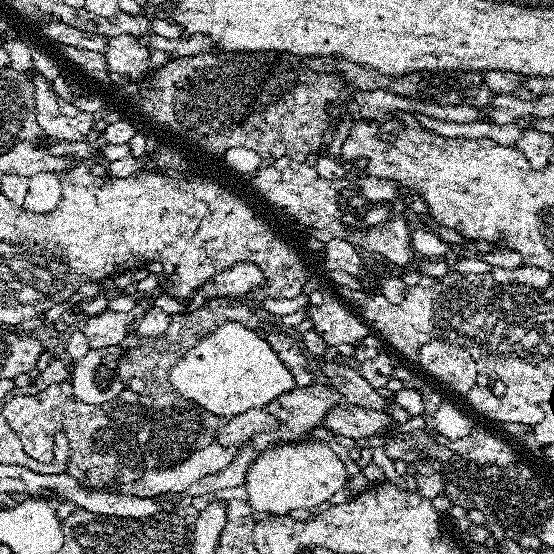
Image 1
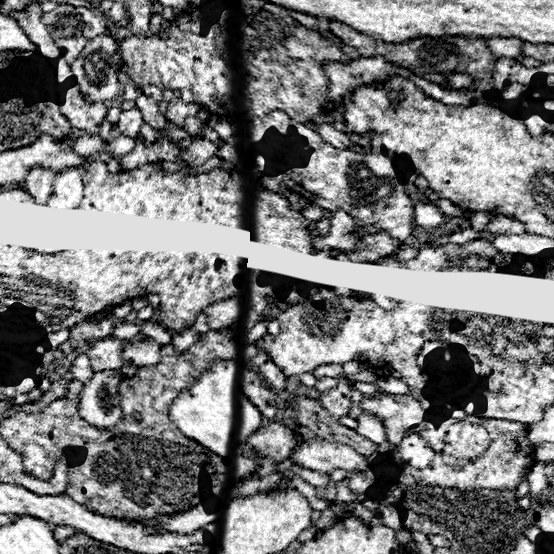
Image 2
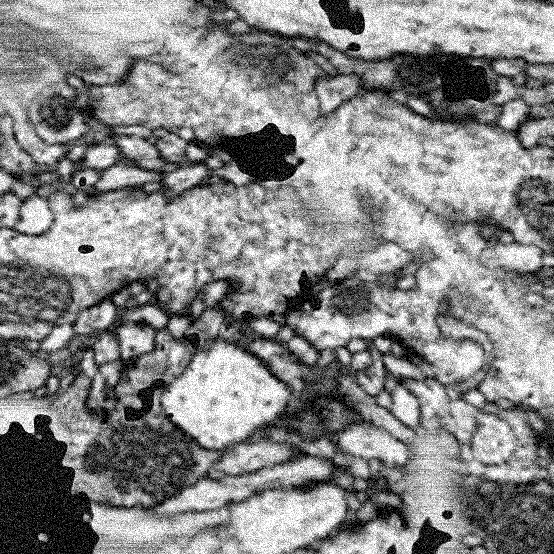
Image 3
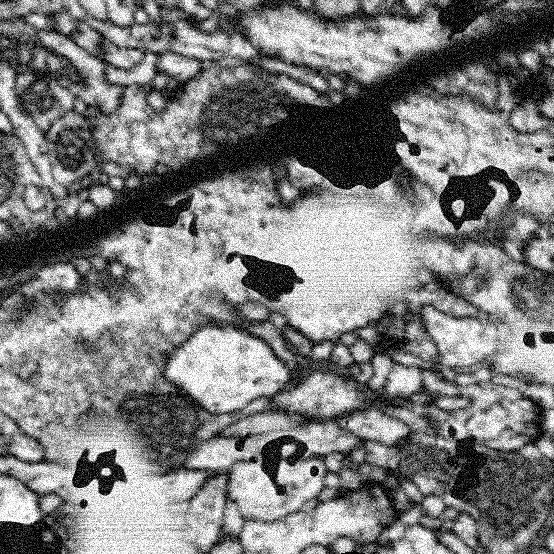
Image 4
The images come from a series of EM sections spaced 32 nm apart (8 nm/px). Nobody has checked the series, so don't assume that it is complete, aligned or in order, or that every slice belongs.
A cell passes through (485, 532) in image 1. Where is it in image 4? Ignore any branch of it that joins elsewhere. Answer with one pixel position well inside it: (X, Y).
(465, 527)

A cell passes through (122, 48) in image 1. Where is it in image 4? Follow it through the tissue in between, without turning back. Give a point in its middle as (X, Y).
(182, 69)

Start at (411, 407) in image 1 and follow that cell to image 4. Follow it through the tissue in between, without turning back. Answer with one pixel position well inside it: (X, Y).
(404, 381)

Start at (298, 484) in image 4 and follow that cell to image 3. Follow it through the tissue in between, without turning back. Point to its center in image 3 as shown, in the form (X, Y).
(274, 524)

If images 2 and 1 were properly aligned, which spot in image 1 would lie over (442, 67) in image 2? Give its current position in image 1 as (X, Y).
(439, 100)

